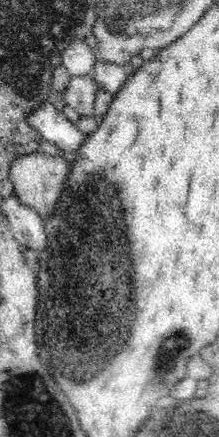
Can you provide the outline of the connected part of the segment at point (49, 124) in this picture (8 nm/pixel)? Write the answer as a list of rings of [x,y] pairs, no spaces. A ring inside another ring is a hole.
[[[50,100],[43,102],[41,106],[35,106],[25,119],[39,132],[43,141],[55,144],[63,151],[77,152],[88,137]]]

